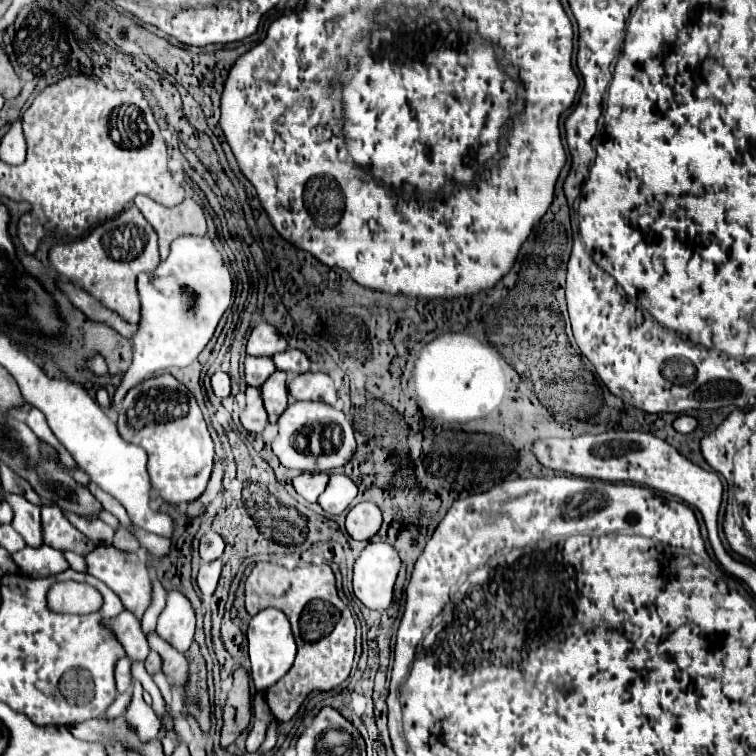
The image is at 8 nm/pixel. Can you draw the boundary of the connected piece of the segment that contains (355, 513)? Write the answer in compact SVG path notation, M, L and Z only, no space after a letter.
M360 502L346 516L346 530L354 540L370 540L380 526L382 512L374 502Z

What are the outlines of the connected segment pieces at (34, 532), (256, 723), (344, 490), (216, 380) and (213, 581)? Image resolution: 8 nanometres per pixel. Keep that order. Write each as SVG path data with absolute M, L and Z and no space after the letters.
M4 492L4 500L14 510L14 520L12 520L14 530L24 536L28 546L40 546L42 544L40 506L34 506L20 494L12 494L12 492Z
M260 692L254 696L252 712L254 712L252 730L250 730L248 740L246 740L246 750L248 752L256 752L262 746L262 742L266 738L266 732L268 732L268 726L272 722L276 722L276 718L274 718L274 714L272 714L272 710L270 710L264 694L260 694Z
M332 474L326 490L318 498L318 504L328 512L328 514L342 514L350 502L356 498L356 484L344 476L344 474Z
M218 370L218 372L210 378L210 384L212 384L212 390L214 390L214 394L216 394L216 396L224 398L224 396L228 396L228 394L230 394L231 381L230 376L226 372Z
M212 560L212 562L206 562L200 566L196 582L198 582L198 588L204 598L210 598L214 594L218 578L220 578L220 570L222 570L222 560Z

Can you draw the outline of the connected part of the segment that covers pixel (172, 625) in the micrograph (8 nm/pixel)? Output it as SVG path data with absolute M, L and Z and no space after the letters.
M168 590L166 606L158 616L156 632L178 652L186 652L194 640L194 626L196 614L190 600L178 590Z

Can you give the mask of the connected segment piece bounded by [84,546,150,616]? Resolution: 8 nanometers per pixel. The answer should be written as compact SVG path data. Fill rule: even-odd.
M96 546L96 550L84 556L84 560L88 566L88 574L106 582L120 596L126 610L134 612L136 616L144 614L144 610L148 608L148 598L150 598L150 578L148 578L146 564L134 552L126 554L124 550L118 550L116 546Z

